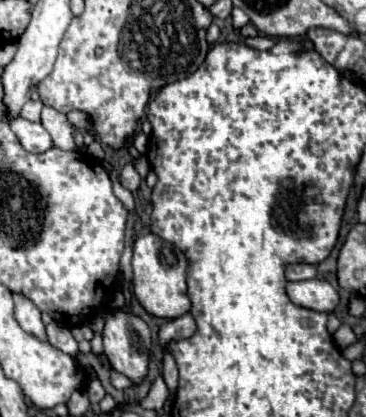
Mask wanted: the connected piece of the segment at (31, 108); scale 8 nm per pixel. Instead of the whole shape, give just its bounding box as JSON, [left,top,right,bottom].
[20,100,42,122]

